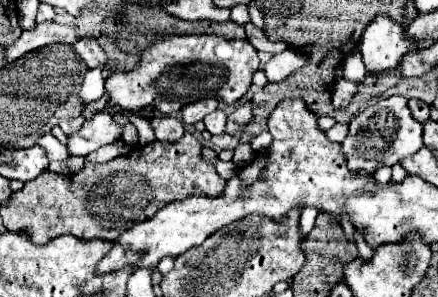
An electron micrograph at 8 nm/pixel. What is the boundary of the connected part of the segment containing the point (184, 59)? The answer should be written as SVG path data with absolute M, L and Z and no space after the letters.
M168 36L154 42L150 48L142 52L140 64L130 72L118 72L108 76L106 90L108 90L108 104L120 106L122 110L138 110L144 106L152 106L164 116L180 112L186 104L192 104L202 98L216 98L226 104L238 102L250 88L252 76L258 70L258 50L250 42L242 40L226 40L220 36Z

